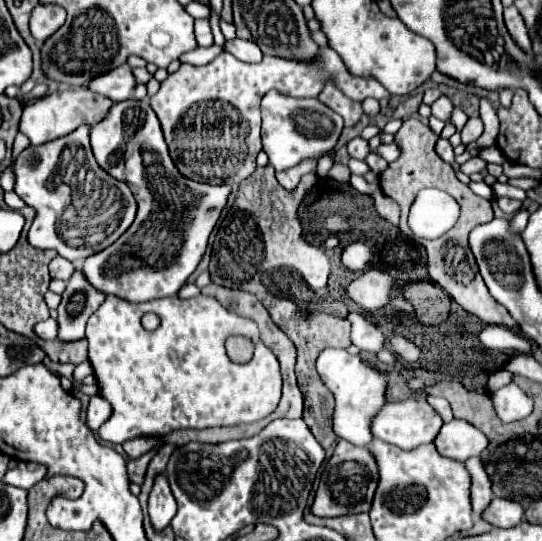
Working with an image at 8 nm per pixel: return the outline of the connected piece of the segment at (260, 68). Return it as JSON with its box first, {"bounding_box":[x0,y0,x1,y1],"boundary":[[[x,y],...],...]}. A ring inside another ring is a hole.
{"bounding_box":[150,45,390,185],"boundary":[[[324,45],[318,49],[318,61],[286,61],[284,57],[268,55],[260,63],[250,65],[250,63],[238,61],[236,57],[223,51],[220,57],[216,57],[214,61],[210,61],[208,65],[202,65],[202,67],[182,63],[180,69],[176,73],[168,75],[168,79],[160,85],[160,91],[154,97],[150,97],[150,107],[154,109],[156,117],[160,119],[160,125],[162,125],[168,149],[170,149],[170,157],[174,159],[176,167],[180,169],[180,173],[184,177],[200,181],[200,183],[210,183],[210,185],[220,185],[220,183],[236,185],[254,173],[256,155],[262,149],[262,143],[260,143],[260,97],[268,89],[278,89],[280,93],[292,95],[292,97],[318,97],[318,93],[322,93],[322,85],[326,85],[326,81],[334,81],[334,85],[338,85],[338,89],[342,89],[342,93],[346,93],[346,97],[350,97],[354,101],[364,101],[366,97],[374,97],[376,101],[390,99],[390,93],[386,89],[382,89],[382,85],[376,79],[360,79],[360,77],[352,77],[348,71],[344,71],[344,63],[340,61],[340,57],[334,51],[330,51],[330,47]],[[190,107],[192,107],[192,121],[186,121]]]}

